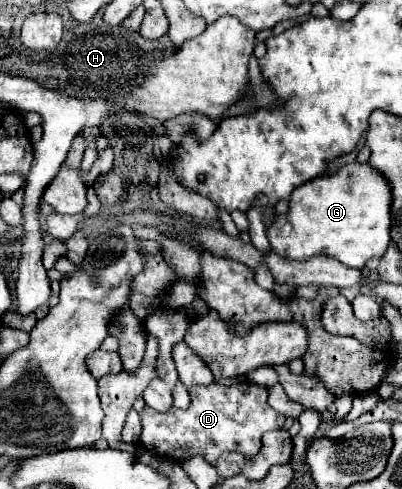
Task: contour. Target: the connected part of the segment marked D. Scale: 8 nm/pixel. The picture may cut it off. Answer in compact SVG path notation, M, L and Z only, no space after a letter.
M242 381L242 383L236 383L232 387L218 385L218 383L210 383L206 387L194 387L190 391L190 397L192 397L192 403L184 411L172 407L168 413L158 413L158 411L146 407L146 411L142 413L142 435L140 435L140 441L142 441L142 445L146 449L150 449L150 451L156 449L156 453L168 455L168 457L172 457L176 461L184 461L188 457L202 455L210 465L214 465L222 453L230 453L230 451L242 453L244 457L254 457L262 447L262 443L260 443L262 435L266 431L282 429L284 419L286 419L284 415L276 413L266 403L268 389L262 387L262 385L250 383L250 381Z

